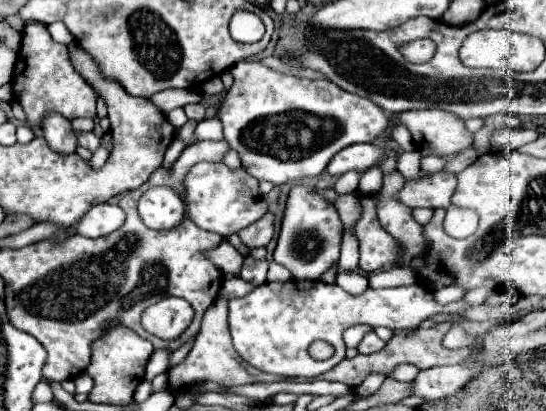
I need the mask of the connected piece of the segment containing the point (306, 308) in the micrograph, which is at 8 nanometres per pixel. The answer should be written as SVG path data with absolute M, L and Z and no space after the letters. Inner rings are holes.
M265 282L243 298L229 302L229 330L233 346L239 356L269 374L283 378L315 378L345 358L343 332L351 324L387 326L391 330L415 330L419 324L435 314L459 314L471 308L465 300L451 304L439 304L433 298L433 290L423 284L399 286L399 288L367 288L361 296L351 296L337 284L325 282ZM315 340L333 342L335 354L325 362L315 362L307 348Z

